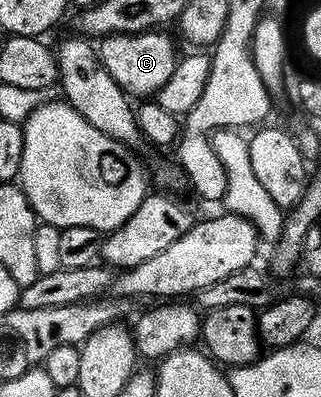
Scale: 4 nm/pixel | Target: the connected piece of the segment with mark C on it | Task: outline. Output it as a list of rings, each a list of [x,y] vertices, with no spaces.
[[[167,32],[114,33],[99,42],[101,63],[106,67],[106,71],[110,71],[114,83],[118,83],[118,87],[122,87],[129,98],[155,98],[170,79],[170,75],[174,75],[178,52],[176,53],[171,39],[164,33]]]

